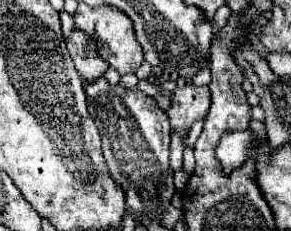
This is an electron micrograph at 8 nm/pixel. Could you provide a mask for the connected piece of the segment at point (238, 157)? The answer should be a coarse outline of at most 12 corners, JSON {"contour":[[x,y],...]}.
{"contour":[[225,133],[217,145],[223,171],[245,161],[255,133]]}

